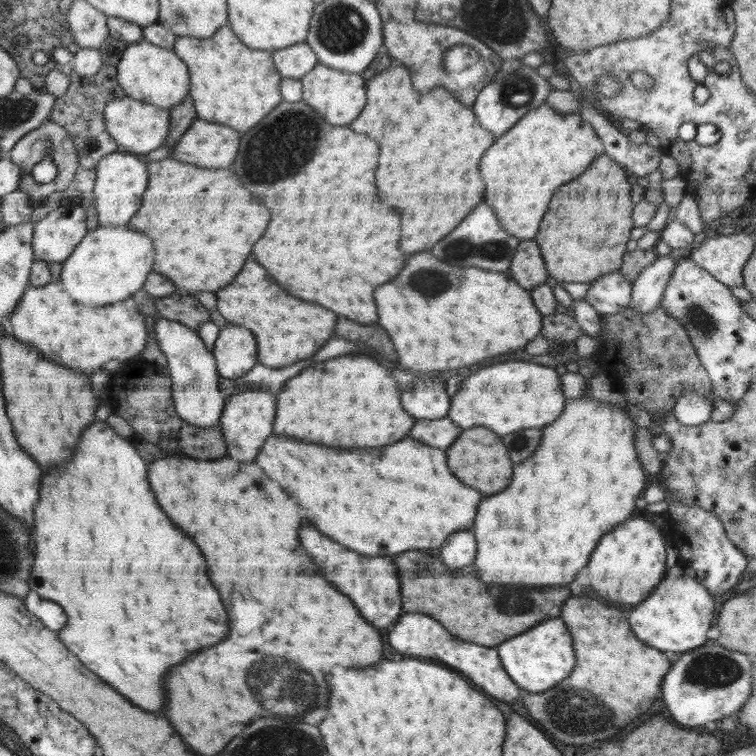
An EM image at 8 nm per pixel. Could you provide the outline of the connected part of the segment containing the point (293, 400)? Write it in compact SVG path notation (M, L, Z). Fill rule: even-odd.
M338 356L316 362L288 379L276 395L274 435L294 436L334 448L390 446L402 440L417 418L400 406L398 382L368 356Z

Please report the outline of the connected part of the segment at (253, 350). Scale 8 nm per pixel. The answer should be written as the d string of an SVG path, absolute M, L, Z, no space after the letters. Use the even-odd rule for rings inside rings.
M228 323L219 330L211 351L218 373L227 379L244 377L257 363L258 346L252 332L236 323Z

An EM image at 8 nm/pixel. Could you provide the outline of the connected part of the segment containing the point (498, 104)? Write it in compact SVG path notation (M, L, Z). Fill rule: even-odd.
M508 59L500 65L492 81L480 87L472 110L478 122L486 130L492 130L496 138L508 132L528 111L545 104L546 96L552 92L553 87L548 83L548 79L538 75L539 72L536 70L537 68L522 63L520 59Z

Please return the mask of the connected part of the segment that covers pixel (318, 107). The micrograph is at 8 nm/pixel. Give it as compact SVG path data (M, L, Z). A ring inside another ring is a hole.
M318 63L299 79L304 85L301 99L312 106L322 119L331 125L349 125L355 118L358 118L360 110L366 106L367 82L364 81L361 73L336 70Z

